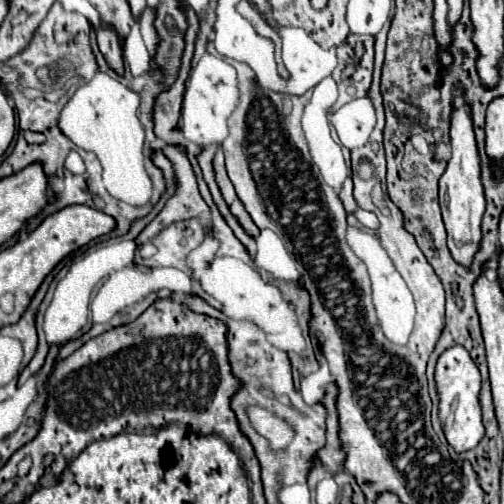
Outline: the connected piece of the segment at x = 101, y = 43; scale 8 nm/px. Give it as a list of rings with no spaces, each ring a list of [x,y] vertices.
[[[100,27],[96,33],[96,41],[98,41],[98,47],[100,47],[108,67],[116,75],[122,77],[124,75],[124,61],[122,61],[122,45],[120,45],[118,35],[108,27]]]

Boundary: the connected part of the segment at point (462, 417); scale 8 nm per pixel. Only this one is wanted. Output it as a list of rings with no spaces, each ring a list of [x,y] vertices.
[[[460,345],[446,349],[438,357],[434,379],[436,379],[436,391],[438,391],[438,417],[440,417],[446,441],[456,453],[474,449],[484,437],[484,425],[482,425],[482,409],[478,401],[480,371],[476,363],[470,359],[470,353],[462,349]]]

